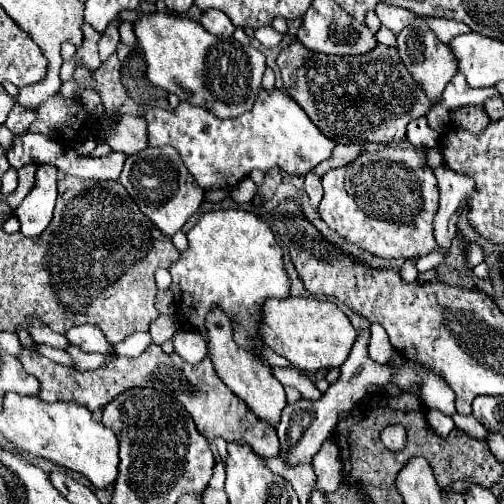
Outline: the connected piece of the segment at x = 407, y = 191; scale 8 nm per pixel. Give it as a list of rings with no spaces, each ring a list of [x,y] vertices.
[[[383,147],[377,151],[363,151],[361,159],[355,159],[347,167],[337,167],[327,171],[323,175],[323,189],[325,189],[325,195],[319,203],[321,219],[333,231],[337,231],[347,241],[357,243],[361,249],[387,259],[393,259],[393,257],[407,259],[413,255],[423,257],[437,247],[433,239],[431,223],[439,207],[439,189],[437,189],[437,179],[433,175],[433,169],[425,165],[421,149]]]

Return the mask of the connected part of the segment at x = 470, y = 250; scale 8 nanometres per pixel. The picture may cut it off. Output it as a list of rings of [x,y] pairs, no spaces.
[[[467,243],[465,255],[467,255],[467,263],[469,263],[471,269],[483,261],[483,249],[481,249],[479,245],[471,245],[471,243]]]

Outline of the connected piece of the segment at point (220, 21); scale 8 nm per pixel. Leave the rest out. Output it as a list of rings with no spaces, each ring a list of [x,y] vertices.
[[[217,9],[205,11],[199,21],[209,33],[215,33],[219,37],[231,37],[235,31],[235,25],[231,25],[231,19],[223,11],[217,11]]]

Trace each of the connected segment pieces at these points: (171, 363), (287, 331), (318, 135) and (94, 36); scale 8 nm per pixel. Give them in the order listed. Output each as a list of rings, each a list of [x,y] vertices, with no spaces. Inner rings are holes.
[[[151,343],[139,357],[119,357],[115,353],[109,355],[109,361],[105,361],[99,369],[79,373],[71,369],[69,365],[59,365],[35,351],[23,349],[21,353],[23,369],[31,375],[35,375],[41,383],[39,397],[47,403],[55,401],[73,401],[79,405],[85,405],[91,411],[103,409],[107,403],[111,403],[119,393],[131,389],[131,387],[151,387],[159,391],[171,393],[179,403],[189,411],[193,417],[199,433],[207,439],[223,437],[225,441],[245,441],[253,447],[253,451],[261,457],[275,457],[281,451],[277,429],[271,429],[267,421],[255,417],[247,403],[239,399],[233,391],[227,389],[227,385],[219,379],[219,375],[213,369],[213,363],[209,357],[199,361],[197,365],[191,365],[183,361],[177,353],[165,355],[159,345]]]
[[[285,297],[267,299],[263,303],[259,337],[267,347],[289,359],[293,367],[301,369],[303,373],[315,373],[319,369],[343,365],[357,333],[351,327],[347,315],[335,303],[307,297]]]
[[[261,87],[253,109],[235,119],[219,119],[207,109],[185,101],[171,111],[149,107],[143,117],[147,121],[147,145],[175,147],[185,167],[203,189],[235,187],[253,169],[269,173],[277,167],[289,175],[305,175],[317,163],[329,159],[335,147],[335,141],[327,139],[315,123],[311,123],[307,113],[277,87],[271,91]]]
[[[83,23],[83,45],[77,49],[77,61],[87,65],[91,71],[95,71],[101,65],[99,51],[97,51],[99,39],[101,39],[101,33],[95,33],[91,25]]]

